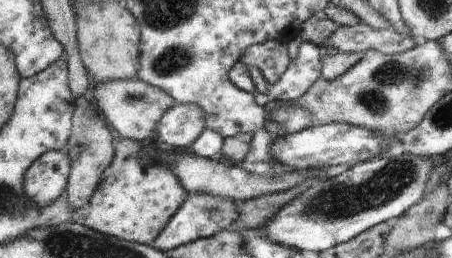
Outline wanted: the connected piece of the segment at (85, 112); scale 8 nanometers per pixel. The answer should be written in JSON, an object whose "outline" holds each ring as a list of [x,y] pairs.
{"outline":[[[77,99],[77,109],[72,117],[72,135],[69,137],[70,149],[66,151],[72,161],[72,171],[69,173],[68,191],[65,193],[72,209],[87,207],[92,197],[100,176],[114,159],[114,145],[112,145],[112,133],[106,127],[104,119],[96,113],[96,109],[84,99]]]}

